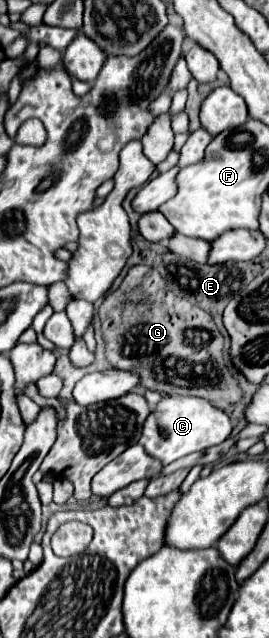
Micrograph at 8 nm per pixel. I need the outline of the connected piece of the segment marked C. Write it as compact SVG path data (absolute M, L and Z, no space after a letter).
M164 396L146 418L140 444L144 446L148 456L160 460L162 466L166 466L186 454L224 442L230 436L230 432L230 418L222 410L214 408L208 400L192 396Z

